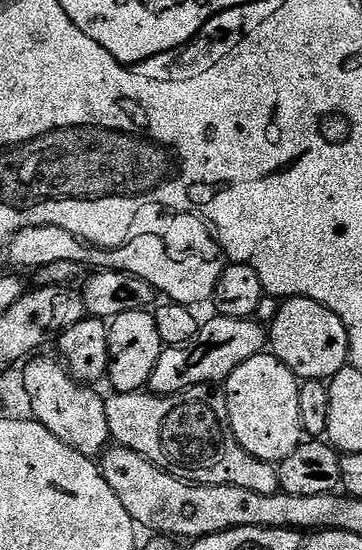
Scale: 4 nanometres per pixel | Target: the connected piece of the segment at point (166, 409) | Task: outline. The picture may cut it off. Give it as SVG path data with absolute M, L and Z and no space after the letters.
M205 385L189 386L188 389L175 394L149 392L119 394L114 392L111 395L106 398L106 415L111 439L117 445L135 450L137 454L144 456L161 470L168 470L186 482L193 482L195 486L235 486L236 488L248 488L248 492L279 493L277 465L252 456L236 440L236 436L230 430L226 395L221 389Z

